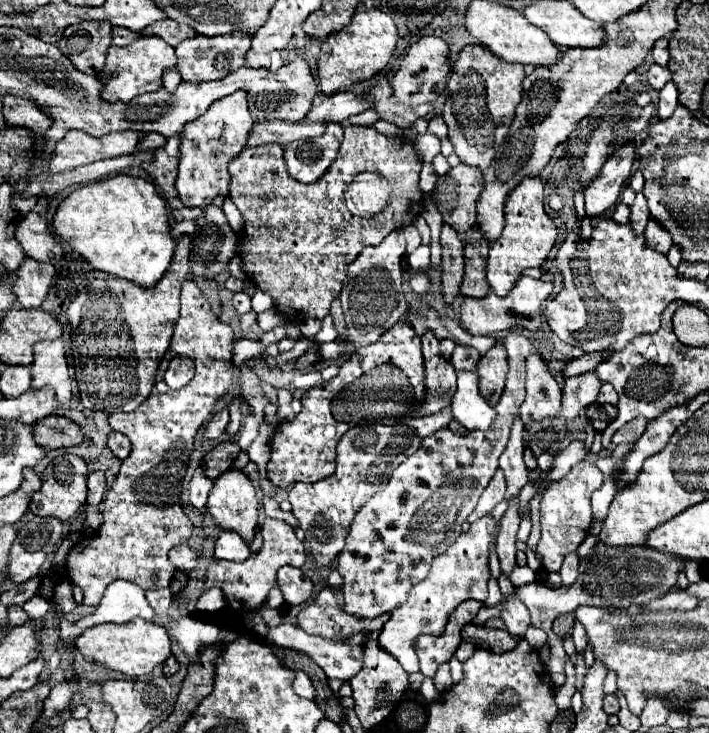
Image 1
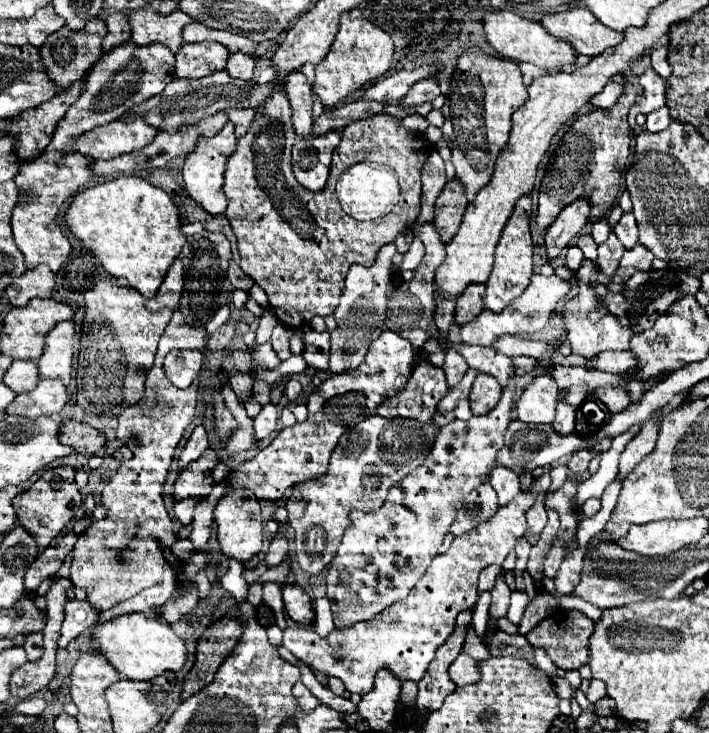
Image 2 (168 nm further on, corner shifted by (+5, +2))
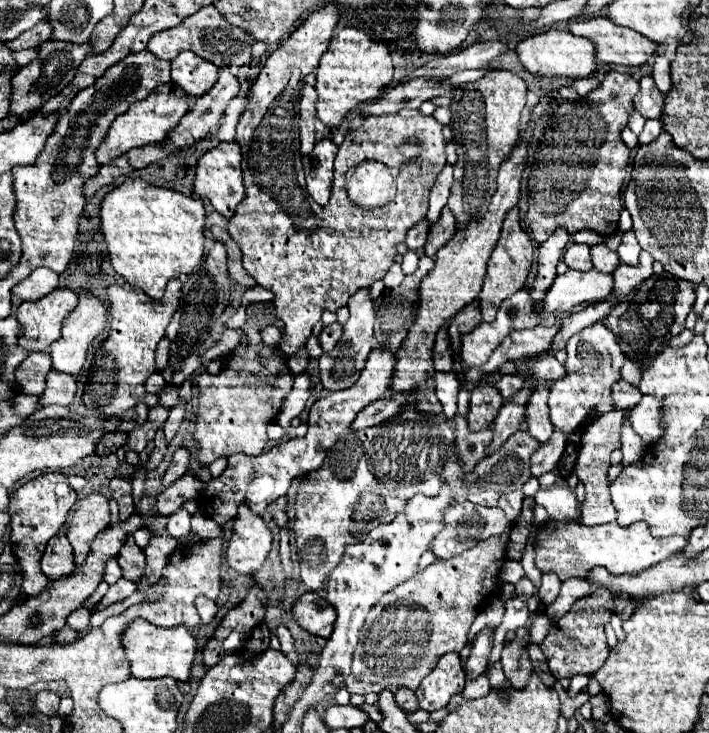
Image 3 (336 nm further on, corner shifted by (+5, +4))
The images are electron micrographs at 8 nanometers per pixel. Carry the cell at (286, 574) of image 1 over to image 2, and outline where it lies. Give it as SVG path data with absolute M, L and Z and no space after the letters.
M292 584L292 586L284 586L282 590L284 594L284 604L286 604L286 612L288 616L298 622L298 624L314 624L316 612L314 612L314 604L310 600L310 596L306 596L306 592Z

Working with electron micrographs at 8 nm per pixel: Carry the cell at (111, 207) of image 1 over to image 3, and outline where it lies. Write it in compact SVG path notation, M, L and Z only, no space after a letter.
M126 178L122 184L114 186L100 202L100 226L102 236L108 244L112 268L116 274L126 278L134 288L140 288L150 298L162 298L168 280L180 278L182 274L192 274L200 268L204 256L204 204L202 200L188 198L180 192L158 188L142 178Z

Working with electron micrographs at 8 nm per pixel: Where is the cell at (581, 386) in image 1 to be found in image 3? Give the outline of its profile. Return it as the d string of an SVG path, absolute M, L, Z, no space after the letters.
M554 428L552 438L544 442L536 454L532 454L532 474L540 476L544 472L550 472L564 452L564 444L566 444L564 432Z

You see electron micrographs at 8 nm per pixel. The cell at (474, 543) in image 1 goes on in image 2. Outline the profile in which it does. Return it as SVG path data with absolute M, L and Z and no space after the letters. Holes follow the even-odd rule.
M544 474L532 482L530 492L520 492L520 496L516 496L508 506L498 508L494 518L474 528L468 536L454 538L448 552L432 560L426 574L410 590L406 600L396 604L396 608L390 606L384 612L376 614L372 620L354 624L352 628L334 628L327 639L318 638L314 628L286 628L282 646L310 668L320 670L326 676L340 678L350 694L364 696L366 692L370 692L380 668L392 670L392 674L396 674L400 682L420 682L420 678L428 670L428 664L434 660L436 648L444 644L444 640L448 640L448 636L454 632L456 616L476 604L480 570L490 564L504 562L508 552L516 546L516 542L524 536L528 528L526 510L534 504L540 492L548 490L548 486L550 474ZM336 654L340 659L336 659Z

